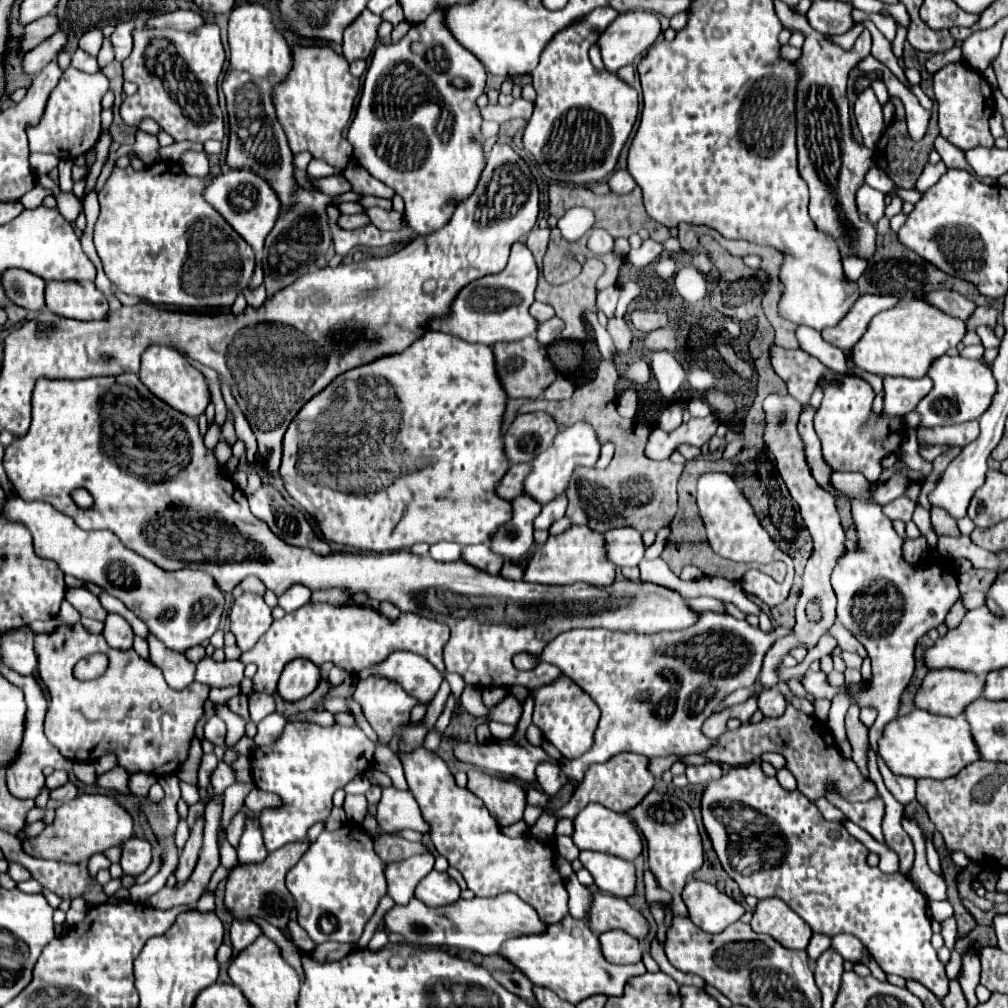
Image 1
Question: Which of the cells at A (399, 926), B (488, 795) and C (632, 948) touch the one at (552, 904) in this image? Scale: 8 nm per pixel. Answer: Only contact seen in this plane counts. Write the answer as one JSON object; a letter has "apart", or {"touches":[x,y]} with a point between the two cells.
{"A":{"touches":[520,898]},"B":{"touches":[484,806]},"C":"apart"}

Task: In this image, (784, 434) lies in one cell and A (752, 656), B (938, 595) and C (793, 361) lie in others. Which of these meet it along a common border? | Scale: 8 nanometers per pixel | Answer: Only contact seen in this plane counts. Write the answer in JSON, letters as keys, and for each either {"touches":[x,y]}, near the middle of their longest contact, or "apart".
{"A":{"touches":[763,659]},"B":{"touches":[832,585]},"C":{"touches":[795,398]}}

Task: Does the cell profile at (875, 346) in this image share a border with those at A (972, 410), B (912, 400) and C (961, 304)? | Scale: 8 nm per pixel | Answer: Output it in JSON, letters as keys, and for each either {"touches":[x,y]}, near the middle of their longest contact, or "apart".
{"A":{"touches":[933,362]},"B":{"touches":[905,376]},"C":{"touches":[942,310]}}

